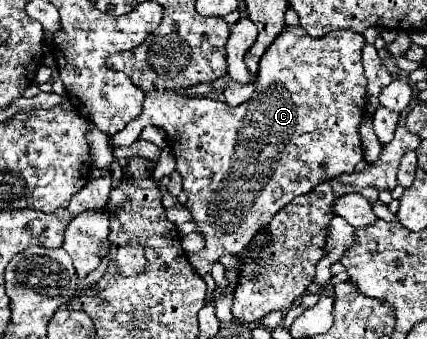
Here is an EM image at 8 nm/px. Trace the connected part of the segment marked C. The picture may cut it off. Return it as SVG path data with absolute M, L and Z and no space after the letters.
M284 26L264 52L258 70L256 96L232 108L226 102L210 98L174 96L170 92L148 92L144 108L124 130L110 136L110 146L130 146L142 128L158 126L166 132L168 144L176 156L176 170L184 180L188 194L186 208L192 220L200 226L206 238L206 248L198 254L188 254L192 268L202 276L212 270L212 262L224 252L236 254L248 246L256 232L270 224L274 214L290 204L296 196L308 194L318 184L340 174L350 174L362 156L358 126L366 108L366 78L362 70L362 34L350 30L328 32L322 38L312 38L302 26Z

